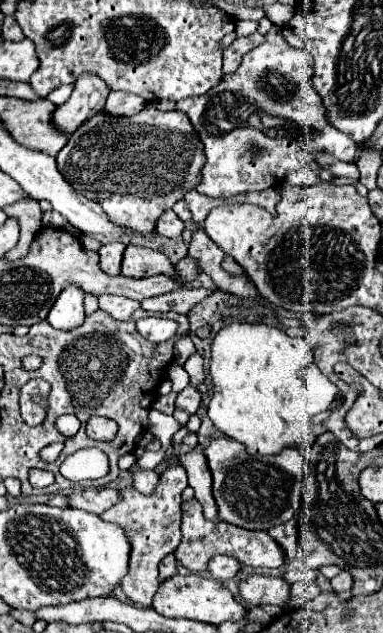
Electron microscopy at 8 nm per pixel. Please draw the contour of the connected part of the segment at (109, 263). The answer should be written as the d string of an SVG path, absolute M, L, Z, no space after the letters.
M121 241L107 243L107 247L101 247L101 249L99 249L99 255L101 255L99 267L101 267L107 275L119 275L123 251L125 251L125 243L121 243Z

